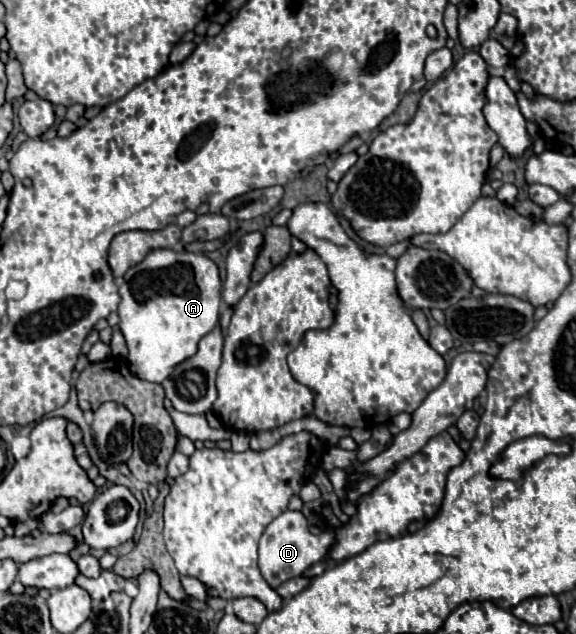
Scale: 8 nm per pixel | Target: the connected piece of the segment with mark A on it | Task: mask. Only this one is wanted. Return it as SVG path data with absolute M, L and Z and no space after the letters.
M154 249L142 263L130 267L120 285L120 305L118 305L118 315L120 315L120 331L128 343L128 361L130 361L130 371L138 375L140 379L152 381L152 383L162 383L176 365L180 365L184 359L192 357L198 349L198 341L210 333L218 325L218 313L220 313L220 277L218 277L218 267L212 259L208 259L202 253L178 253L172 249Z

